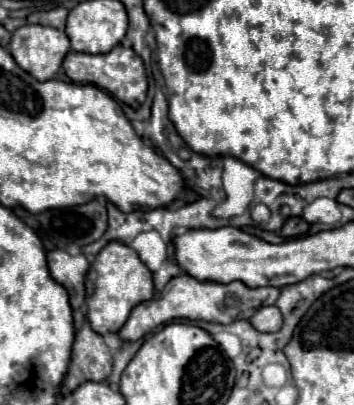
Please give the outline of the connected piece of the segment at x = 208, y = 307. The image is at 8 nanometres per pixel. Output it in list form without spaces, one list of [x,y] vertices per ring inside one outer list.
[[[178,275],[174,277],[166,287],[164,293],[156,293],[150,301],[144,301],[132,309],[132,317],[128,317],[126,325],[120,329],[120,337],[126,341],[136,341],[142,339],[146,333],[154,331],[162,323],[168,323],[172,319],[190,319],[190,321],[212,321],[212,323],[234,323],[240,319],[250,319],[258,307],[274,305],[280,295],[280,289],[276,287],[258,287],[250,289],[240,281],[222,285],[222,283],[200,283],[190,275]]]

